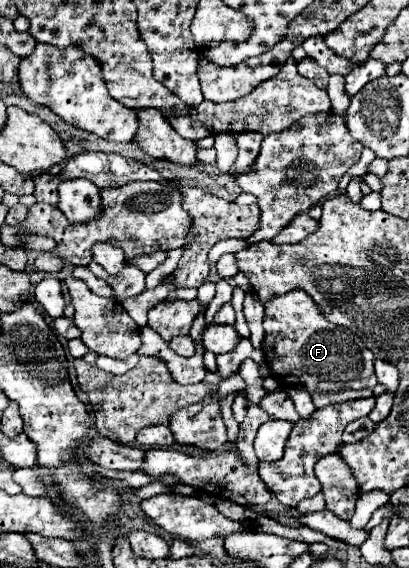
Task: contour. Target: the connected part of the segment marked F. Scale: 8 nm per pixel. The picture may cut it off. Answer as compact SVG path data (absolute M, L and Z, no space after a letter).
M292 290L264 302L264 332L262 352L272 374L300 378L296 382L310 394L314 390L338 392L346 388L374 388L378 384L374 354L354 332L324 320L316 302L302 290Z

